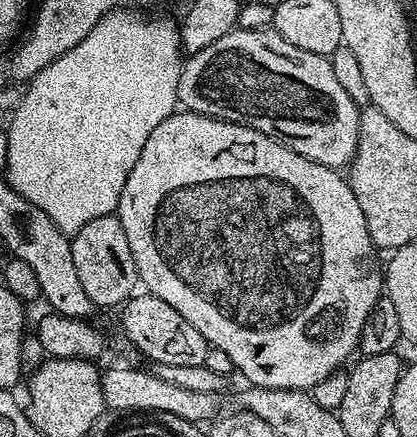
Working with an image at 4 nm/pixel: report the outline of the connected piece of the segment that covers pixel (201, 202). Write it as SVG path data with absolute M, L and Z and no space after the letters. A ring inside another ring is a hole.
M175 112L170 118L163 120L163 124L159 124L159 128L155 128L155 132L151 132L151 136L147 136L147 144L143 144L143 152L139 152L139 160L135 160L135 168L131 168L131 176L127 176L127 184L123 184L123 192L115 213L118 220L123 224L123 232L127 232L127 244L131 244L131 256L135 256L135 268L137 269L140 285L148 293L159 296L159 300L167 300L167 304L171 304L171 308L175 308L175 312L179 312L179 316L183 316L183 320L187 320L187 324L195 324L195 328L199 328L199 332L203 332L203 336L209 341L210 347L223 348L223 352L227 352L227 356L231 356L233 367L239 371L239 374L241 370L241 374L246 378L246 383L249 386L312 391L314 386L320 382L325 382L332 374L340 371L358 353L363 324L367 324L367 316L383 296L383 270L379 262L377 266L376 256L378 257L378 255L375 253L371 236L367 232L367 220L363 220L359 200L350 188L348 181L342 175L340 178L337 174L340 173L334 167L315 164L311 160L307 160L307 156L299 156L299 152L295 152L290 146L285 146L271 136L267 136L250 126L244 126L238 122L219 120L202 114Z

